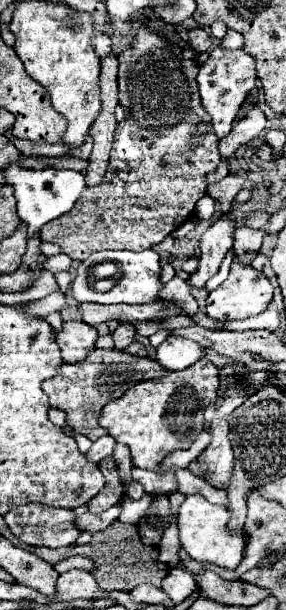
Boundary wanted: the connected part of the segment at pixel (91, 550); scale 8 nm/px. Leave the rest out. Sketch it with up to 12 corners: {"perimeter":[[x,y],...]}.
{"perimeter":[[115,520],[85,546],[27,546],[45,562],[95,560],[101,590],[160,588],[169,568],[138,528]]}

